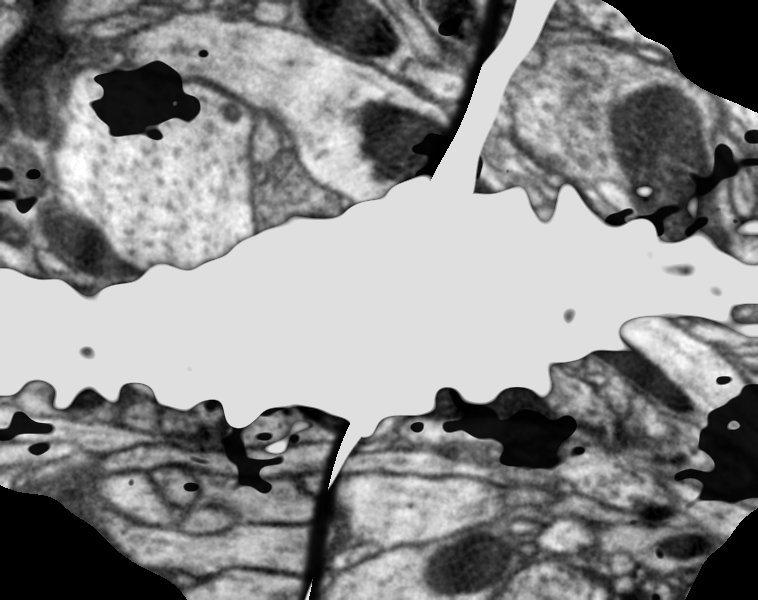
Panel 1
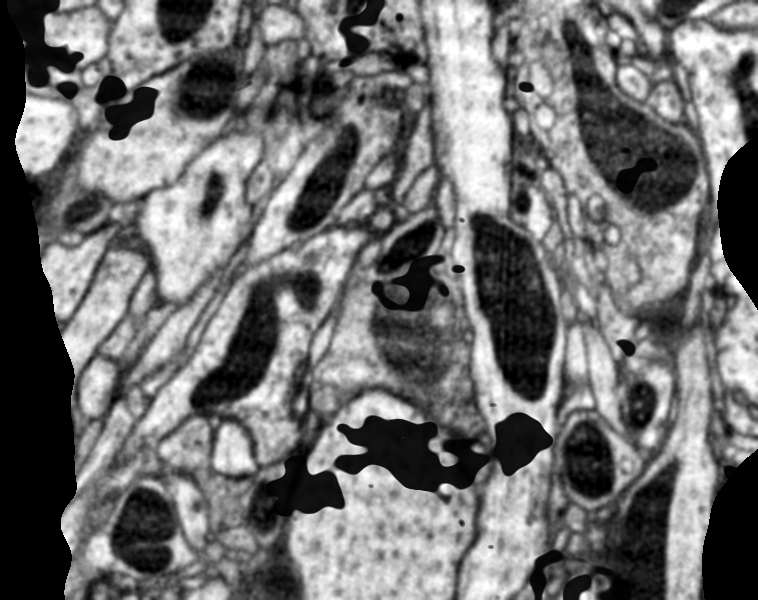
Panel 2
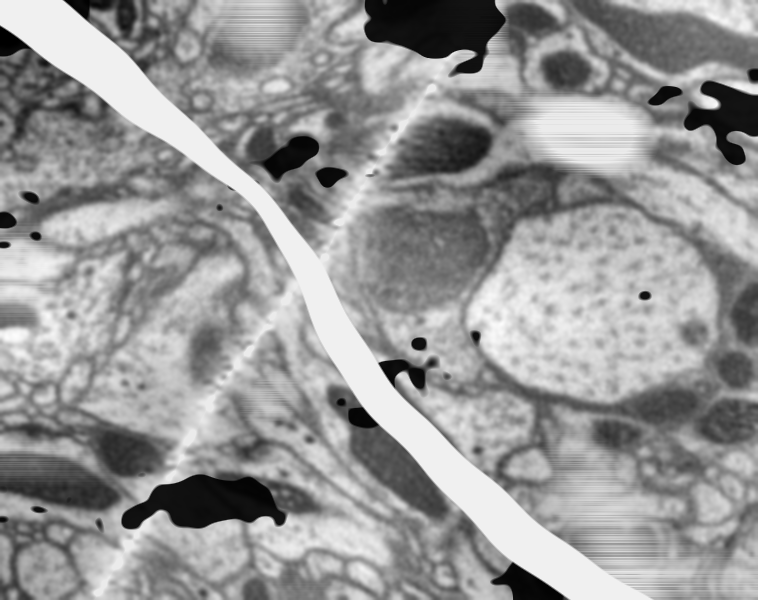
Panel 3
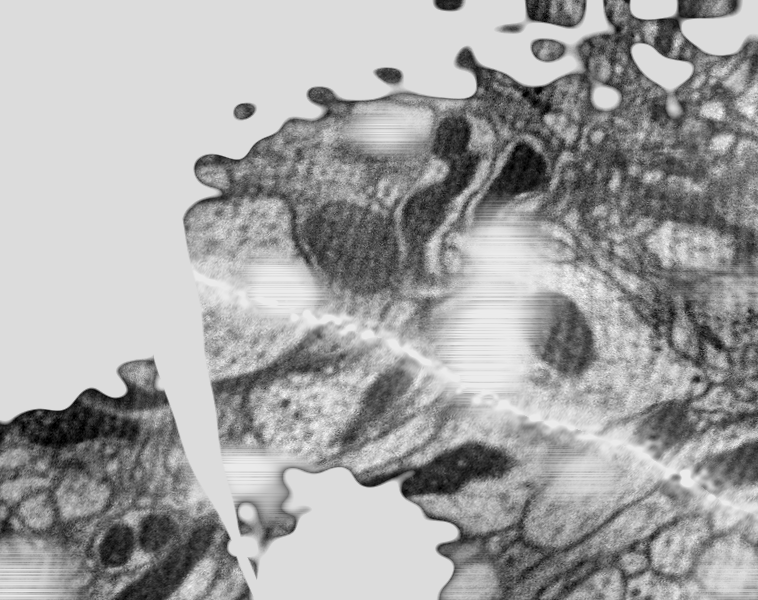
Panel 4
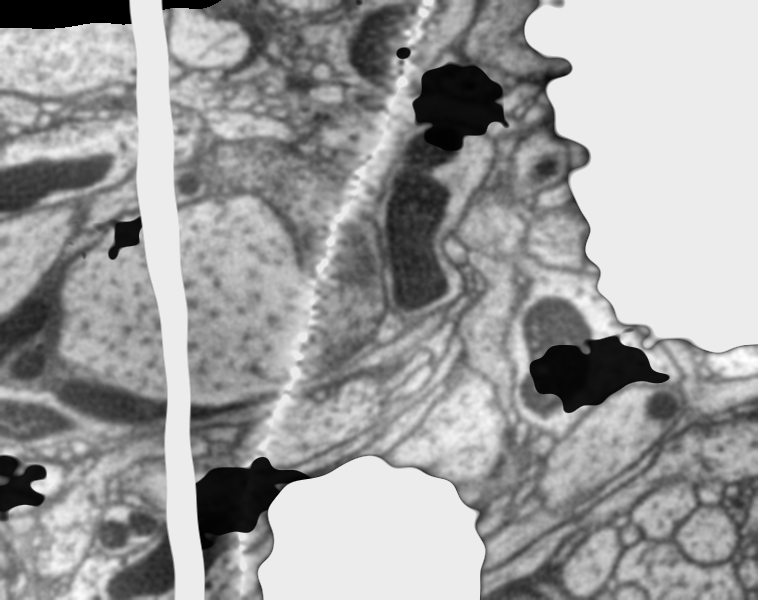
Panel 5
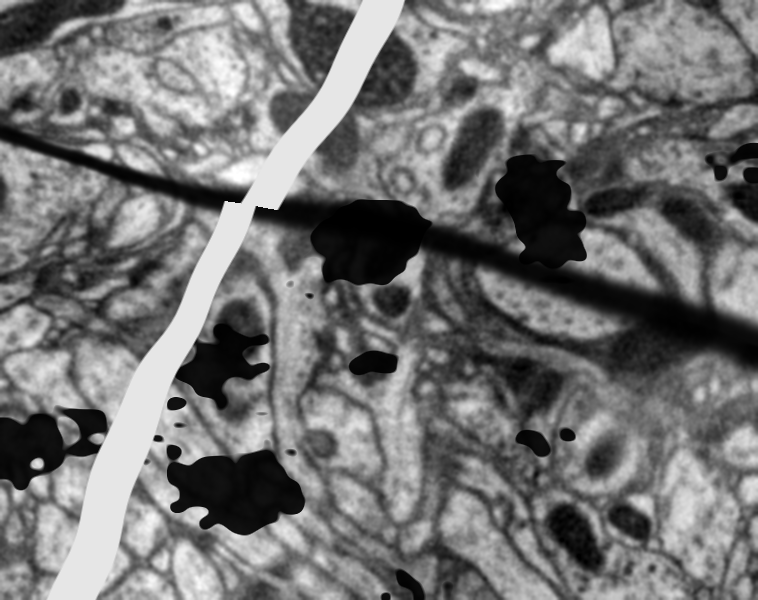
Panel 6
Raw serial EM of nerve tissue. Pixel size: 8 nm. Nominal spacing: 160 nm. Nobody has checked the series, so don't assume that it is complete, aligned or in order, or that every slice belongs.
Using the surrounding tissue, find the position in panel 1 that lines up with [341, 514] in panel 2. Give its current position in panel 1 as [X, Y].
[162, 225]

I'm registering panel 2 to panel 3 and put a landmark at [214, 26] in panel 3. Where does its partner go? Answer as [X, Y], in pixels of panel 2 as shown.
[644, 113]

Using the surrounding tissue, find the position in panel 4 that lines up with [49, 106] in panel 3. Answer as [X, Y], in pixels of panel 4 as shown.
[698, 83]

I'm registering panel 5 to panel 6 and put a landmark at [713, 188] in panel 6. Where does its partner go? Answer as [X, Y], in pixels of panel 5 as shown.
[43, 180]

